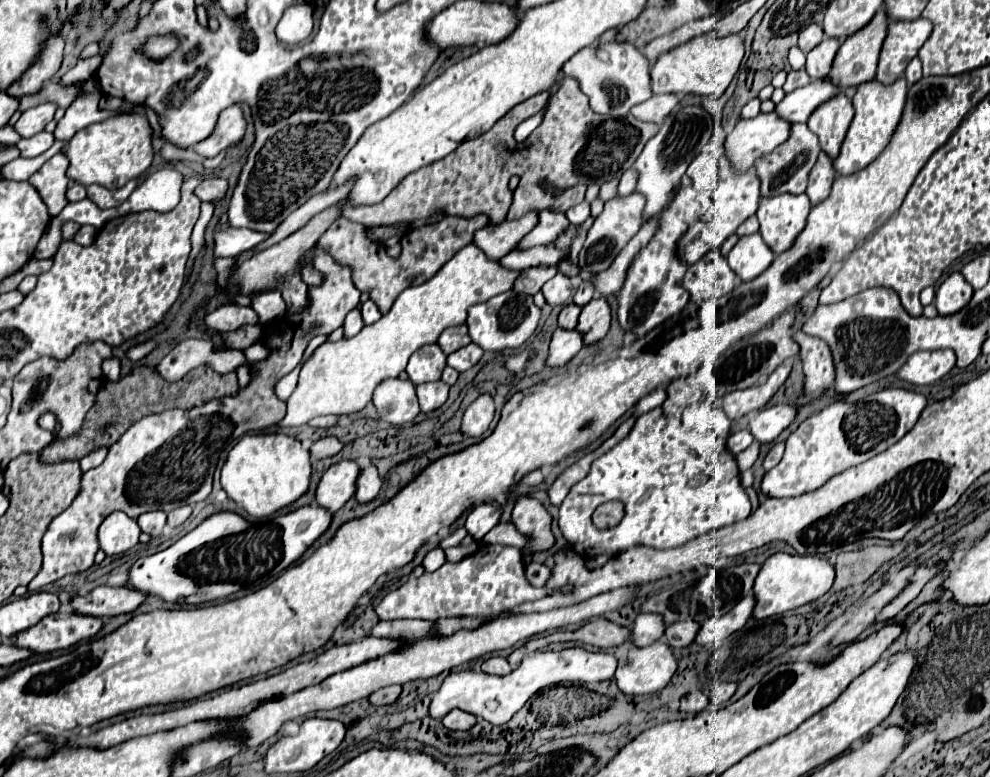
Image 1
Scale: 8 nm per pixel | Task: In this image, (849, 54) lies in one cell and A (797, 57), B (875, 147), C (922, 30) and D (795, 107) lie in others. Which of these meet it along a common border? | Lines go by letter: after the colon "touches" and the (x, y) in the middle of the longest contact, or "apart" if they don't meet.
A: apart
B: touches (866, 82)
C: touches (880, 49)
D: touches (835, 83)

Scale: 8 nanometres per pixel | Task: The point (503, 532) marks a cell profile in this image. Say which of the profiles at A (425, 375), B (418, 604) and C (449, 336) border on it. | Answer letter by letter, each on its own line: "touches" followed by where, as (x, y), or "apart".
A: apart
B: touches (504, 544)
C: apart

